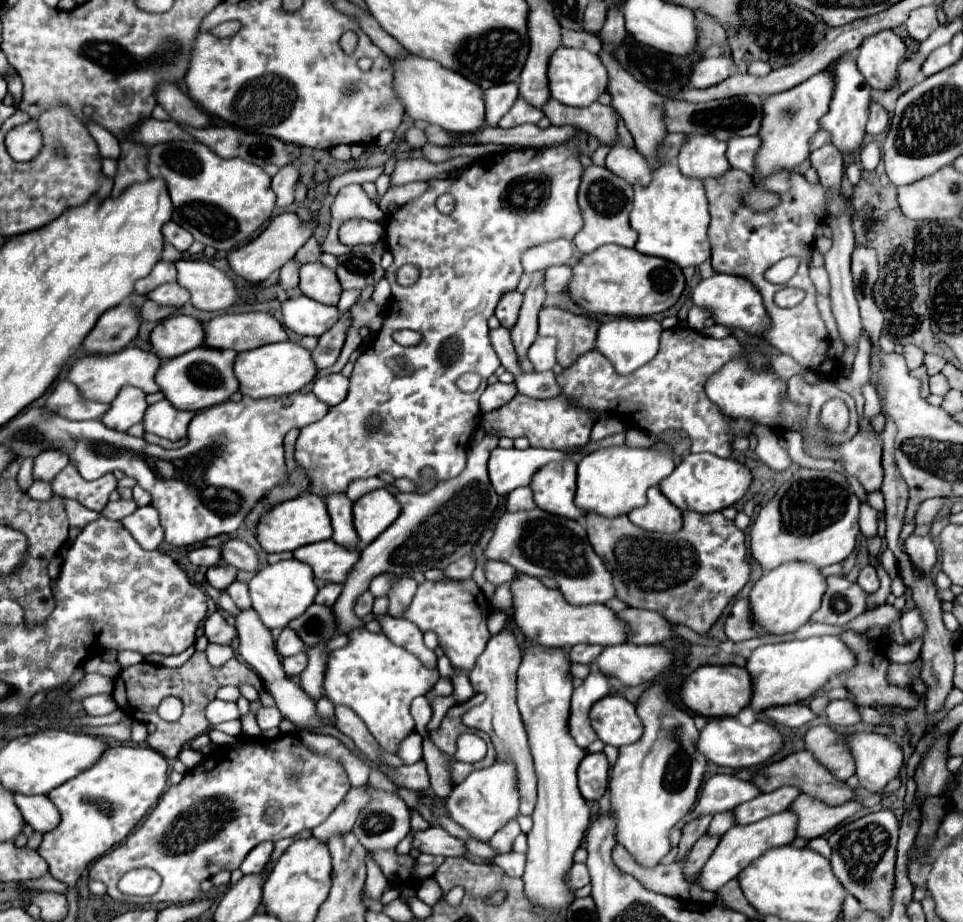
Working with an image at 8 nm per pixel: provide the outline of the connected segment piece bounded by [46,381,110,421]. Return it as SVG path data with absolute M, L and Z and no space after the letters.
M62 381L52 389L50 397L46 399L46 407L54 409L60 417L66 417L70 421L100 419L110 409L110 405L106 403L86 399L82 391L70 381Z

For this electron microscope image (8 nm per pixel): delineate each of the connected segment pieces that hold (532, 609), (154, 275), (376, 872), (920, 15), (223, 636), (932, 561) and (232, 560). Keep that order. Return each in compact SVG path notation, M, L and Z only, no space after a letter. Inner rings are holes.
M518 573L510 585L512 591L512 617L520 633L536 645L546 647L572 647L578 643L590 645L614 645L626 641L626 627L616 619L606 605L570 605L558 589L548 589L540 579Z
M158 261L148 277L144 277L142 281L136 281L136 293L138 295L148 295L156 287L160 287L164 283L172 283L174 277L176 277L174 263L172 261Z
M366 853L366 867L368 867L368 879L366 879L366 891L372 899L380 899L380 895L384 893L388 881L382 873L382 869L378 869L376 861L372 859L370 853Z
M918 7L910 13L908 21L906 21L906 29L908 35L916 41L924 41L934 29L938 29L938 19L936 19L936 7Z
M218 611L208 615L204 623L204 633L210 639L210 643L218 643L218 645L230 645L230 641L236 637L236 629L228 625Z
M910 535L906 539L906 555L914 563L914 569L922 575L930 575L932 567L936 565L936 547L930 537L914 537Z
M240 539L224 541L224 545L222 545L222 561L236 567L236 569L242 569L242 571L256 571L258 569L256 551L248 543L244 543Z

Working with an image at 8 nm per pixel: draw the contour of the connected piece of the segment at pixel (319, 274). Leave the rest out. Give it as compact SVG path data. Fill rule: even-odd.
M320 261L306 263L300 269L300 291L324 305L338 305L342 287L334 271L324 267Z

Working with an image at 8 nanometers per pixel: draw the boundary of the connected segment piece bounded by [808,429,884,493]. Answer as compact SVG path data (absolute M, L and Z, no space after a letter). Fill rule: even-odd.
M858 431L852 441L838 447L814 445L810 455L818 459L836 461L846 473L856 475L866 493L880 489L882 485L882 437L876 431Z

